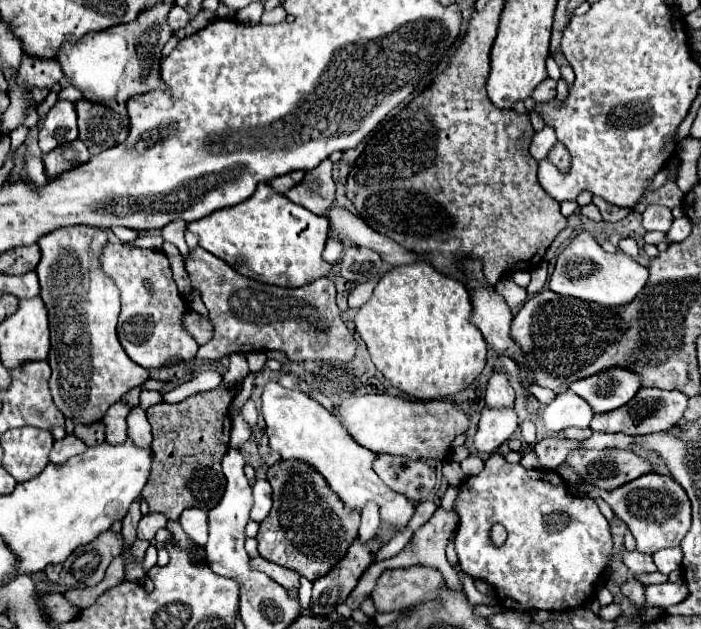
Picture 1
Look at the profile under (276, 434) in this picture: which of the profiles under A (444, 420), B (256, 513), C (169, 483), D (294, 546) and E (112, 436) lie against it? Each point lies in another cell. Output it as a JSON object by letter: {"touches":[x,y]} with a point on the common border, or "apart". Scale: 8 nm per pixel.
{"A":{"touches":[350,435]},"B":"apart","C":"apart","D":{"touches":[325,483]},"E":"apart"}

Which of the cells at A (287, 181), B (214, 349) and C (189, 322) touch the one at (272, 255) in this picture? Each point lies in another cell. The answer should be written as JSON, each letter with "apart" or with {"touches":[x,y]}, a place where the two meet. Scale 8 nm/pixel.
{"A":{"touches":[274,189]},"B":{"touches":[256,279]},"C":"apart"}

